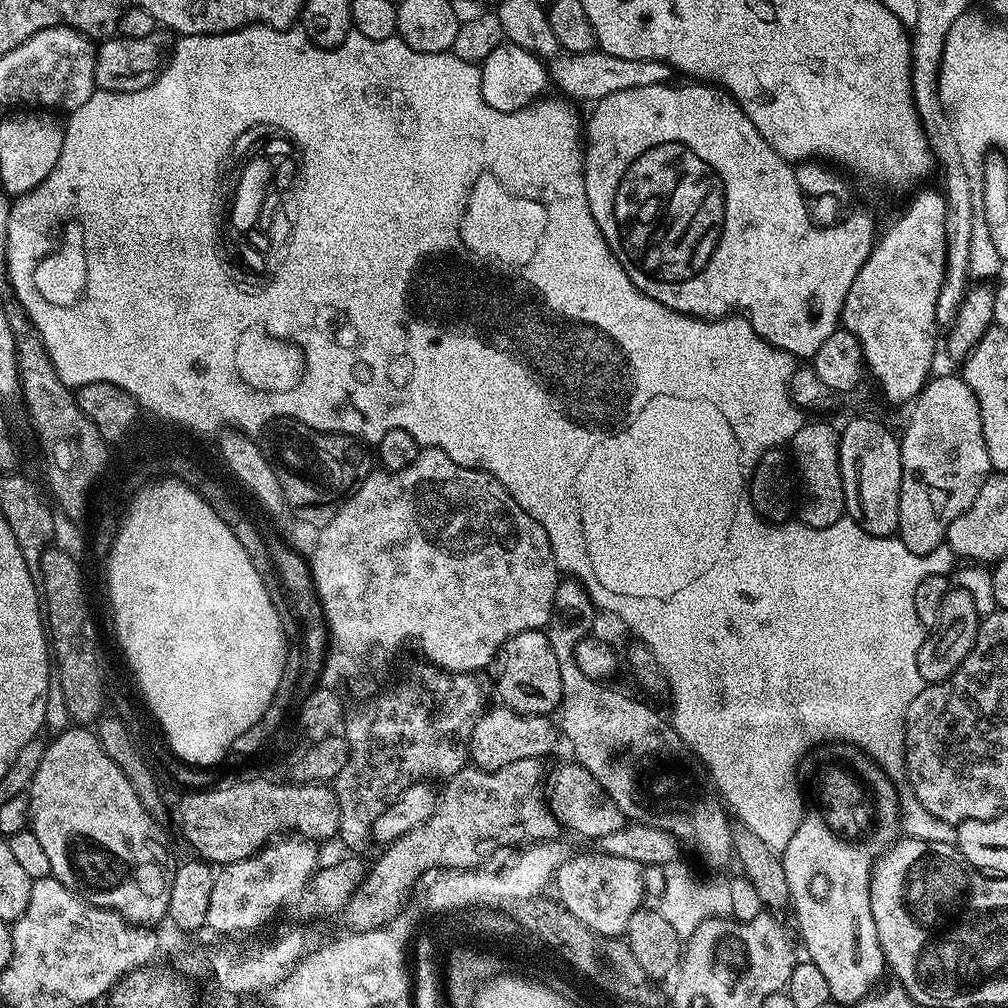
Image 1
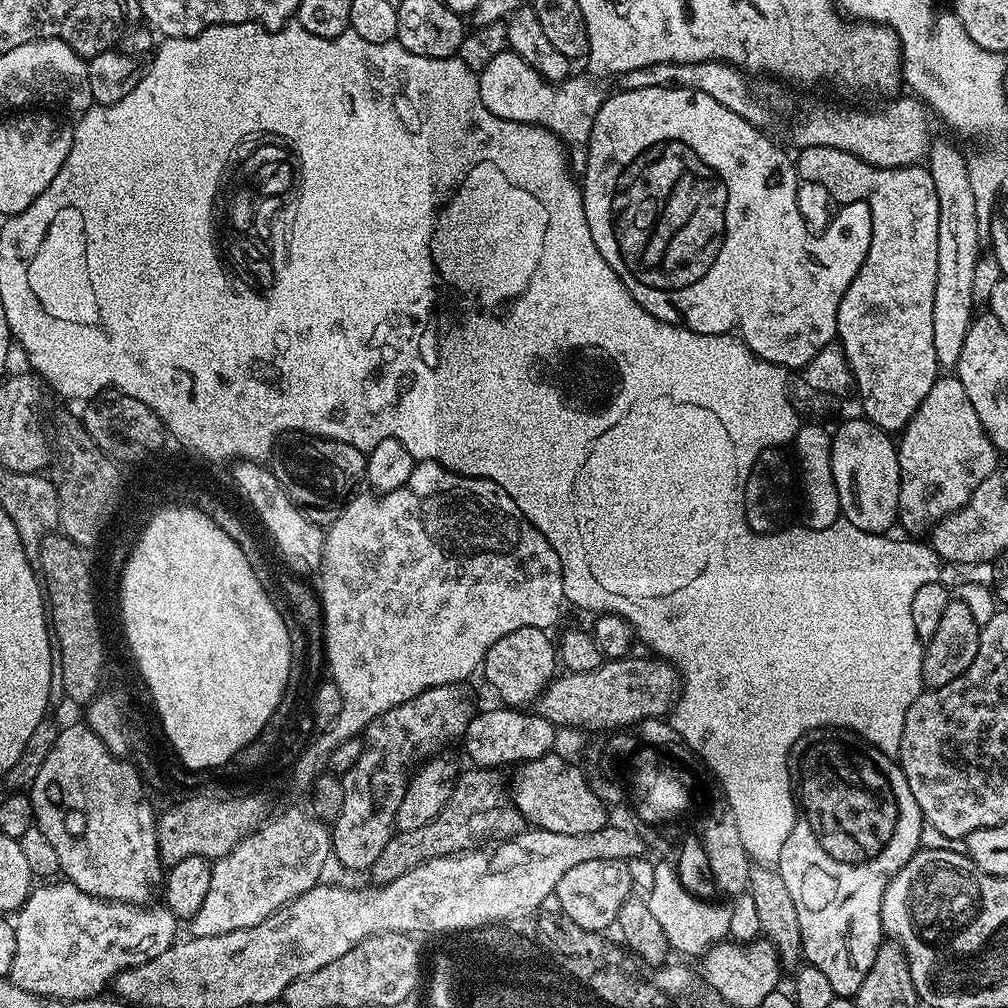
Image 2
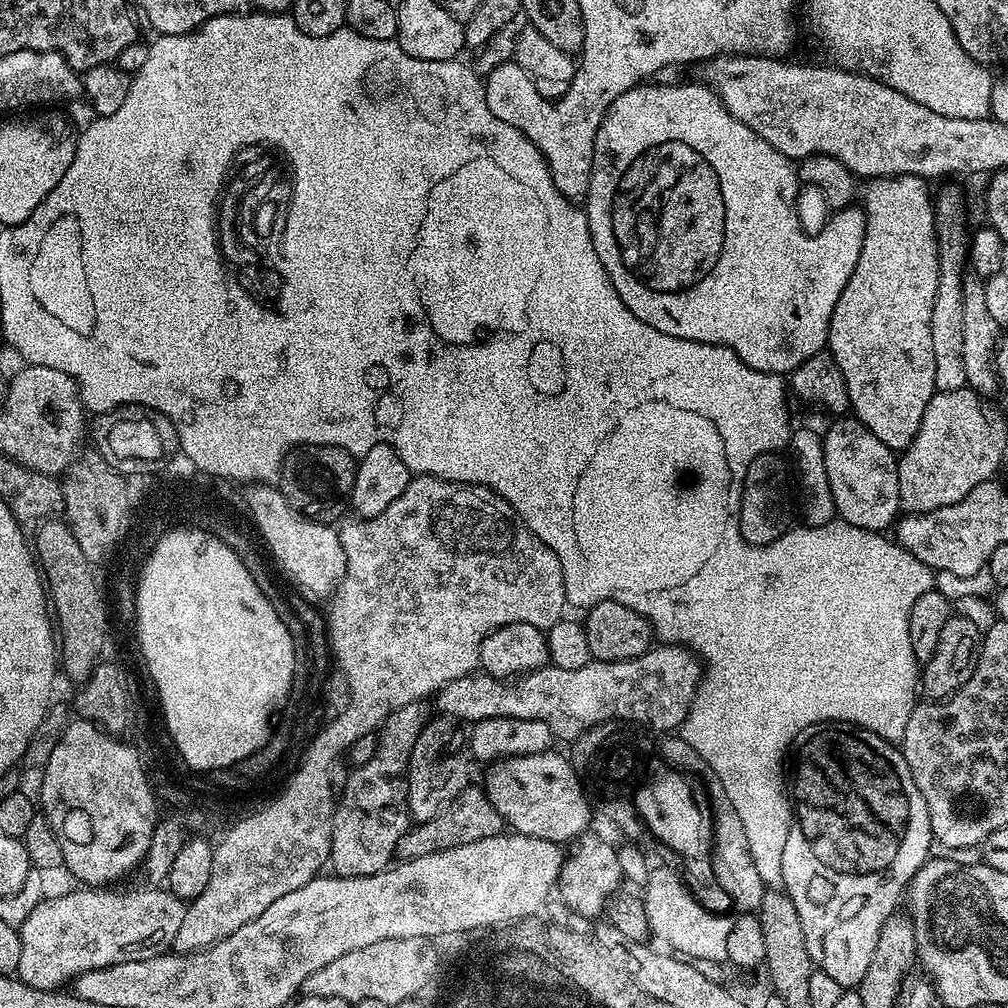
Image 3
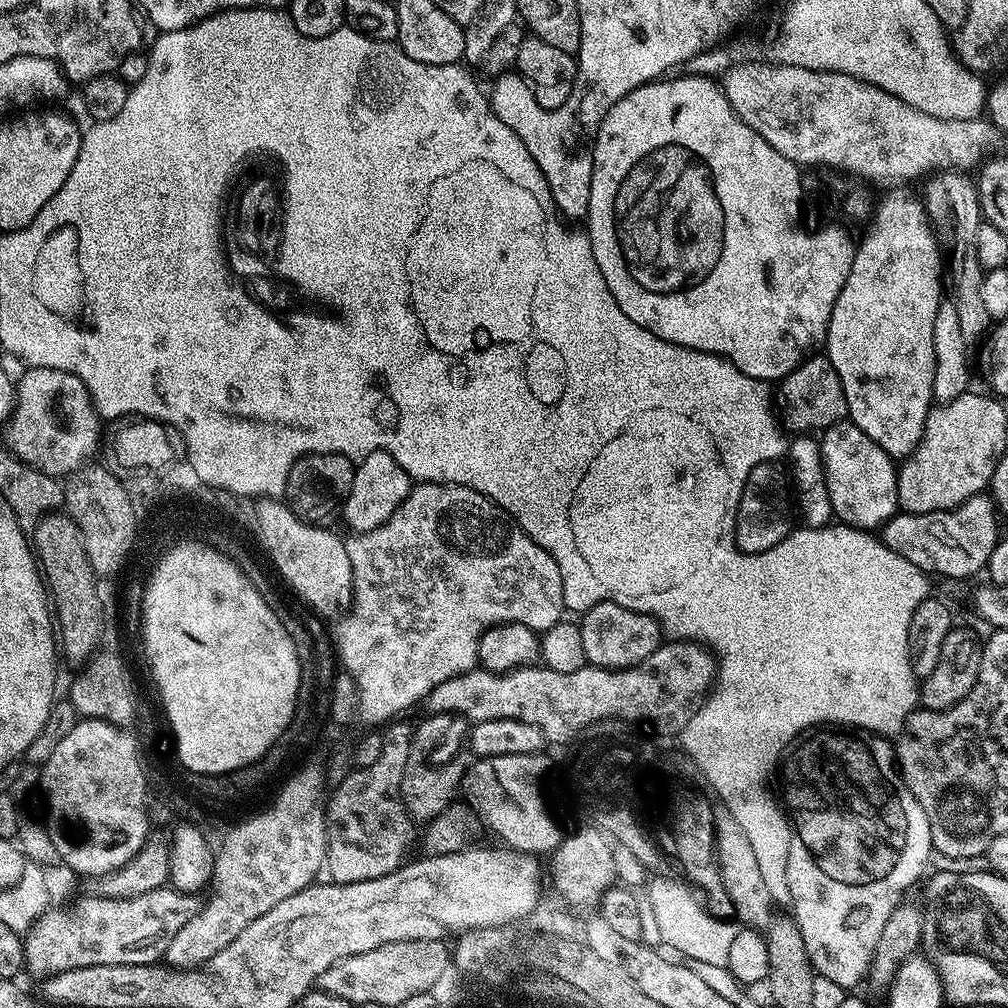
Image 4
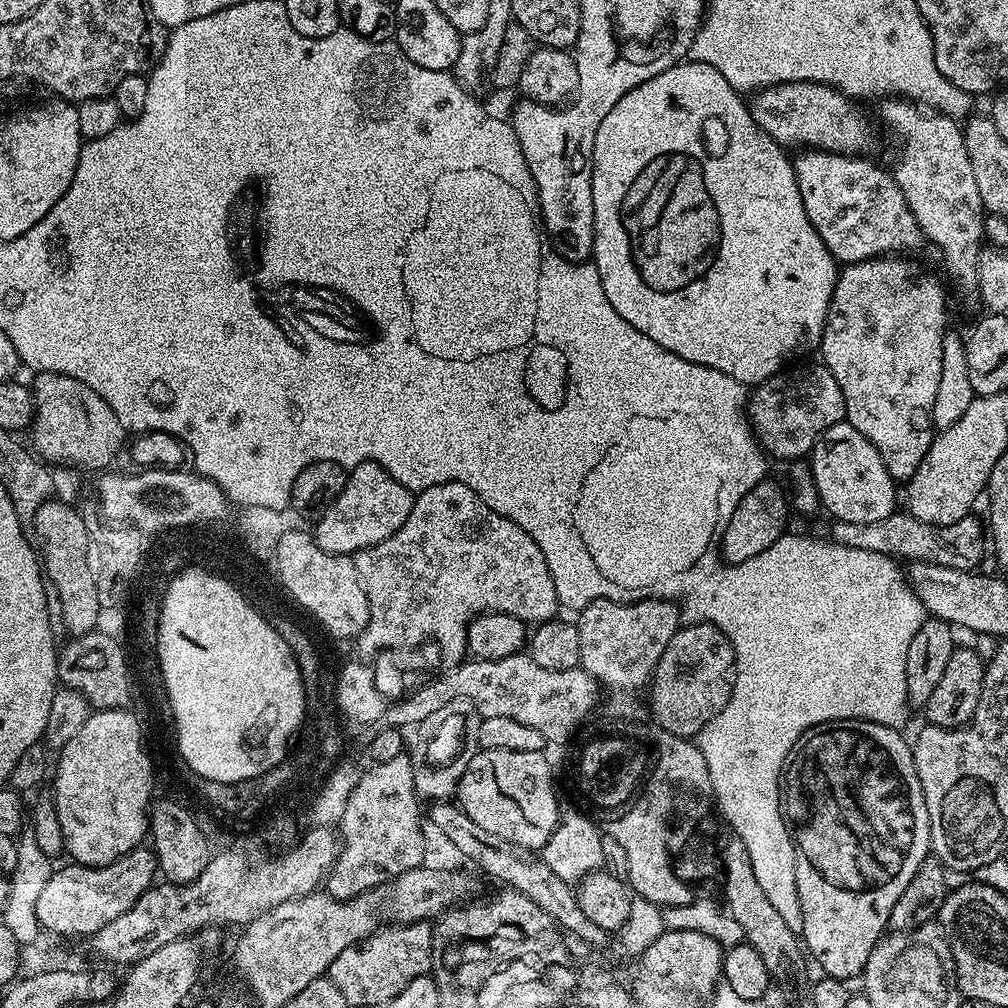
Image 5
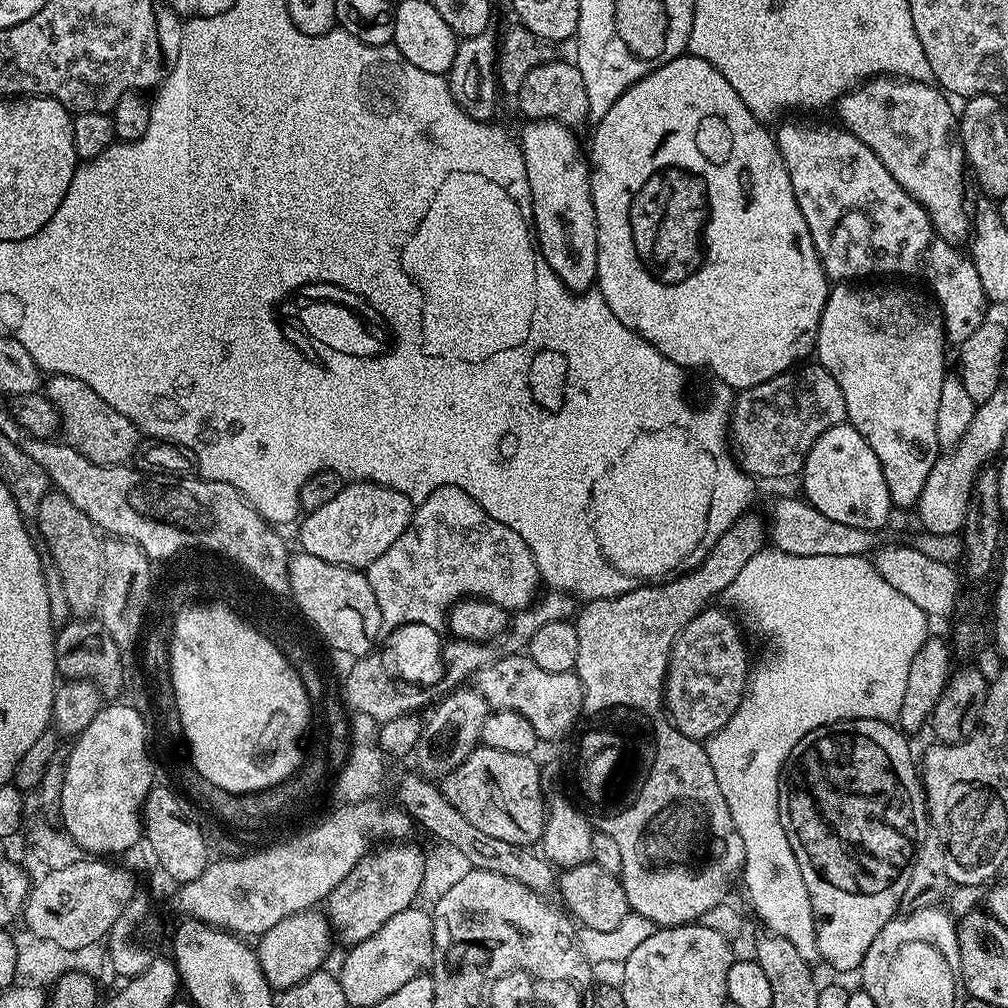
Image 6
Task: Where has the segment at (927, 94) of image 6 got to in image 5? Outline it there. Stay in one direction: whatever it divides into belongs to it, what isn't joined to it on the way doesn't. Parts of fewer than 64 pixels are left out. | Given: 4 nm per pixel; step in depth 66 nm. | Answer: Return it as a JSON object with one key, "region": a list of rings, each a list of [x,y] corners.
{"region":[[[903,98],[885,100],[888,101],[880,108],[880,120],[888,127],[893,142],[900,147],[900,153],[896,156],[896,168],[894,167],[898,190],[902,190],[920,231],[924,234],[925,241],[929,245],[932,243],[940,251],[940,256],[944,259],[944,268],[948,271],[953,286],[960,291],[961,298],[968,304],[979,305],[978,266],[981,251],[986,244],[984,234],[986,213],[974,179],[974,166],[970,166],[970,158],[966,154],[964,129],[953,117],[935,112],[933,108],[925,108],[919,103]]]}

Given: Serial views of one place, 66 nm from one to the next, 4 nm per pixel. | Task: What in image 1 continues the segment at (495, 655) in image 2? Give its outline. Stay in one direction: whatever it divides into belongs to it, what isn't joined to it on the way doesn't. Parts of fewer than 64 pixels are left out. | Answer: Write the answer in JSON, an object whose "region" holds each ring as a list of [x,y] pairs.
{"region":[[[547,631],[519,632],[496,649],[496,657],[490,665],[492,680],[496,683],[499,703],[527,716],[548,716],[560,707],[562,674],[558,670],[558,658],[550,650]]]}

